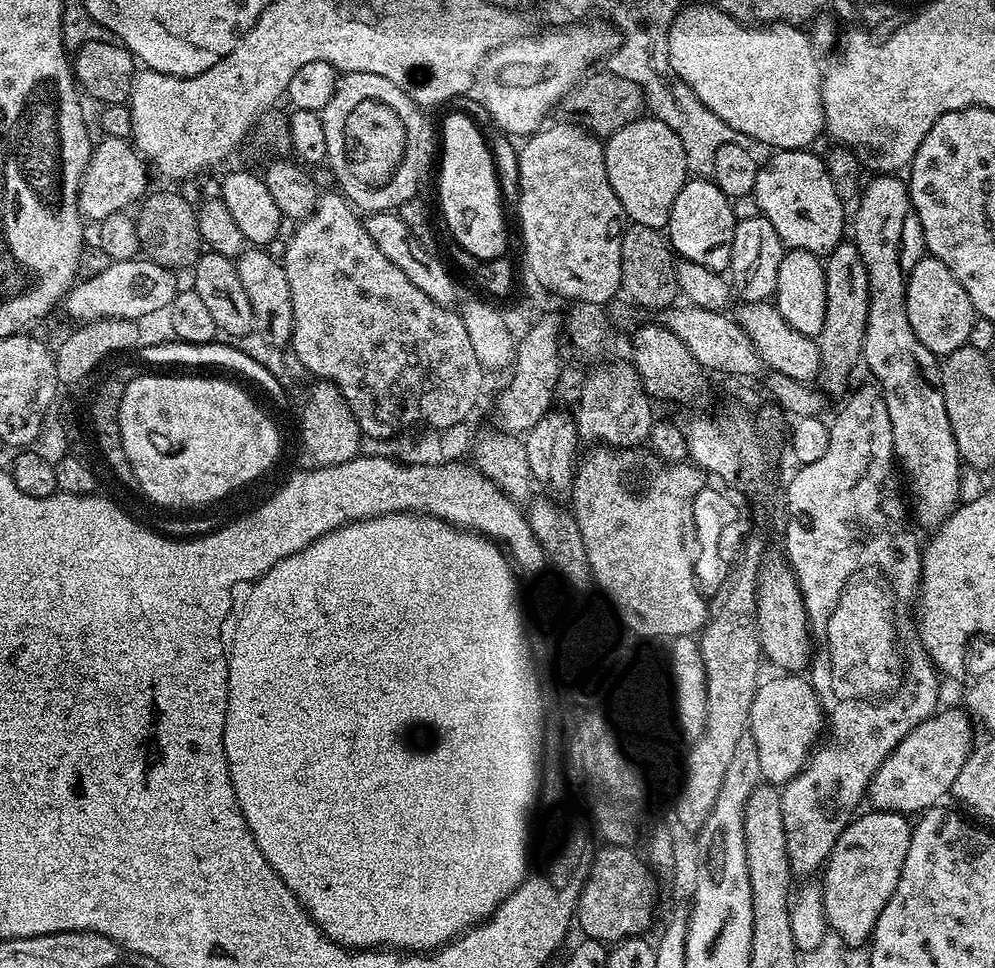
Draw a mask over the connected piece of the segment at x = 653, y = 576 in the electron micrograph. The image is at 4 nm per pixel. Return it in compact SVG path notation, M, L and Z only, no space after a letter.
M596 446L593 449L576 465L570 511L578 522L578 530L582 530L595 587L600 587L604 596L617 600L624 621L637 636L645 638L653 633L658 638L671 638L699 633L710 619L709 601L696 583L693 552L686 550L682 542L686 532L694 527L693 508L703 493L700 492L704 488L701 469L692 462L665 463L644 446L626 449Z

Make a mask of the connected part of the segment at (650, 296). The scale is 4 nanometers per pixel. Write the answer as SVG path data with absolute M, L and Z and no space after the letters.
M629 223L622 234L622 278L620 287L640 308L665 310L677 303L676 260L665 233L658 228Z

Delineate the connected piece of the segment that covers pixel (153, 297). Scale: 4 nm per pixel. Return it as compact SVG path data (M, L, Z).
M113 259L111 264L94 276L81 279L73 284L62 301L62 308L75 322L87 322L102 319L126 319L137 322L144 315L167 309L178 291L178 285L171 271L158 266L153 260Z

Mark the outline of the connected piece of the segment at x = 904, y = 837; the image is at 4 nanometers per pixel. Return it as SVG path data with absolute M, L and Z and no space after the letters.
M868 810L865 816L857 815L846 830L842 830L822 869L822 891L829 929L839 935L845 945L863 945L876 929L886 902L890 902L898 886L902 862L906 862L906 850L910 850L912 830L907 815L875 810Z

